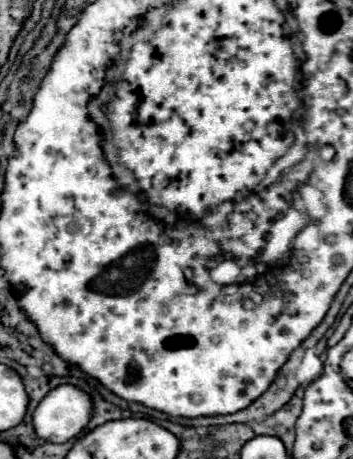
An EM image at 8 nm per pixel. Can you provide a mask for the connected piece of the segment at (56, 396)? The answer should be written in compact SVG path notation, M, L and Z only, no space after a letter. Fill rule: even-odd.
M60 384L52 392L46 394L46 398L38 404L38 408L32 414L36 434L46 442L68 442L76 438L92 420L94 404L88 392L72 386L72 384Z

